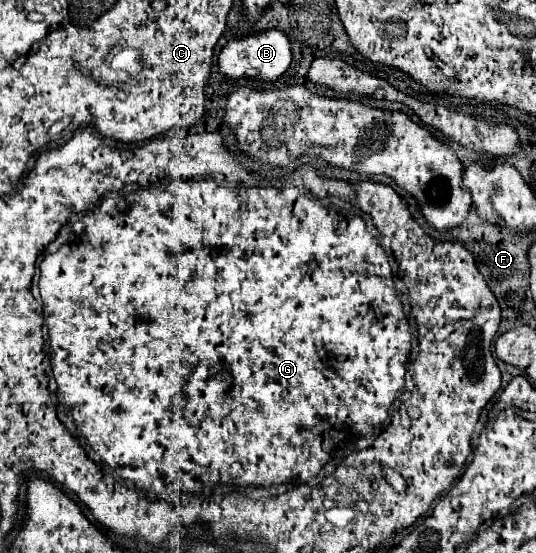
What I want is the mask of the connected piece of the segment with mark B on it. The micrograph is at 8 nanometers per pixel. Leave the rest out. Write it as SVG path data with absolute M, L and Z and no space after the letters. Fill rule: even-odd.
M272 28L272 30L262 30L262 32L254 32L246 38L234 38L230 40L222 52L220 52L220 58L218 58L218 66L220 66L220 72L230 76L230 78L242 78L242 76L256 76L256 78L262 78L262 80L276 80L278 76L282 76L288 66L292 62L292 50L290 50L290 40L288 36L278 30L278 28Z

